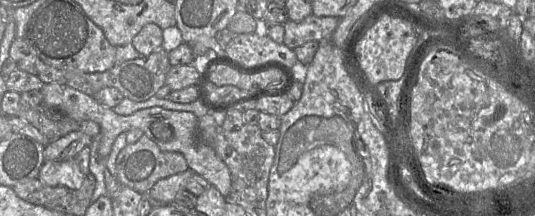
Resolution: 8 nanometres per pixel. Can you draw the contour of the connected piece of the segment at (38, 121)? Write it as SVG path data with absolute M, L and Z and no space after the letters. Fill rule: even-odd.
M40 91L20 94L18 117L38 129L49 141L73 131L81 131L91 138L100 132L99 125L94 121L78 122L47 106Z

